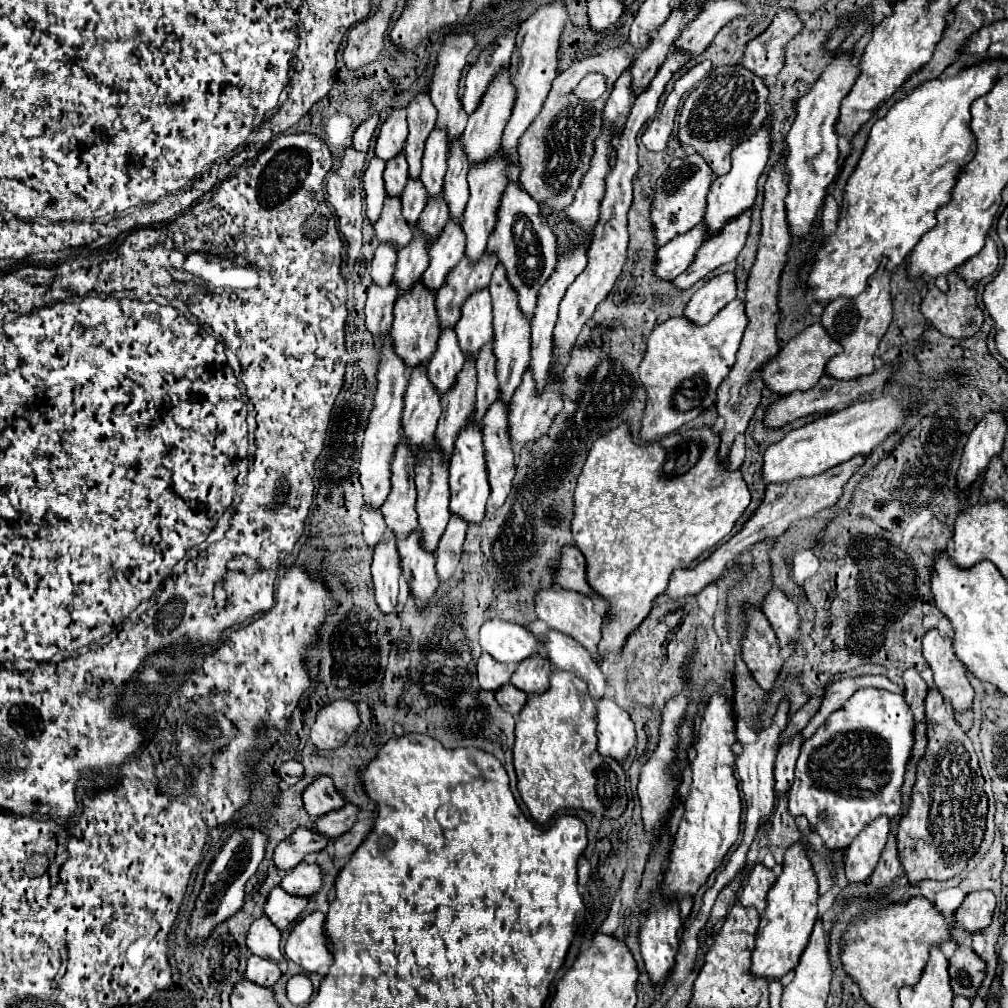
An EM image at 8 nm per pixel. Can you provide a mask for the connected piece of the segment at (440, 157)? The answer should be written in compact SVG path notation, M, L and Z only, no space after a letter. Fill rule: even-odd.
M434 128L426 140L426 150L422 158L422 172L420 180L426 186L430 196L442 192L444 174L446 174L446 158L448 158L448 138L446 130Z

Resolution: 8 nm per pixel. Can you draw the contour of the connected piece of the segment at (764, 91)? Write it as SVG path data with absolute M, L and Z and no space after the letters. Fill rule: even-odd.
M742 64L710 70L686 96L678 114L678 142L698 152L712 168L714 176L730 172L730 152L750 138L766 122L768 88L762 78L748 72Z

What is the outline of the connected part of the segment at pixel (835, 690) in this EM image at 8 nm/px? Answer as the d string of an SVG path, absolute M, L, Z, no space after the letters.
M852 676L852 678L836 680L836 682L832 682L832 684L826 686L826 690L824 690L826 698L820 698L820 708L818 708L818 712L814 714L814 718L808 722L808 726L802 730L802 738L808 740L808 738L826 722L826 718L828 718L834 710L838 710L838 708L842 708L842 706L846 704L846 700L848 700L856 690L868 688L868 686L872 686L872 688L884 688L884 690L890 690L890 692L894 693L903 692L902 687L892 684L886 676Z

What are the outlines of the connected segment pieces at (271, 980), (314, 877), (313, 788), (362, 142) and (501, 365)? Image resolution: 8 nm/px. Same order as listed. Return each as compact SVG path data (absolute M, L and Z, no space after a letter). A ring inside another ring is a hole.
M250 956L244 976L246 976L250 982L254 982L254 984L272 988L272 986L278 982L278 978L282 976L282 972L278 970L278 966L276 966L274 962L264 960L264 958L258 958L258 956Z
M300 862L296 868L288 870L286 876L282 878L280 886L296 896L310 896L320 890L322 886L322 874L316 864L306 864Z
M318 774L314 778L314 782L310 782L306 786L306 790L302 792L302 802L312 820L316 820L318 816L332 812L336 808L342 808L346 804L342 800L342 796L336 792L332 780L324 774Z
M372 114L368 120L364 120L352 134L352 144L356 150L360 152L368 152L368 144L370 144L370 138L374 134L374 128L378 124L378 114Z
M502 264L496 266L488 290L494 306L494 354L498 358L496 374L500 382L500 396L504 402L510 402L514 390L522 382L522 372L530 362L530 320L518 312L518 300L514 300L514 290L510 284L506 284L506 272L502 272Z

